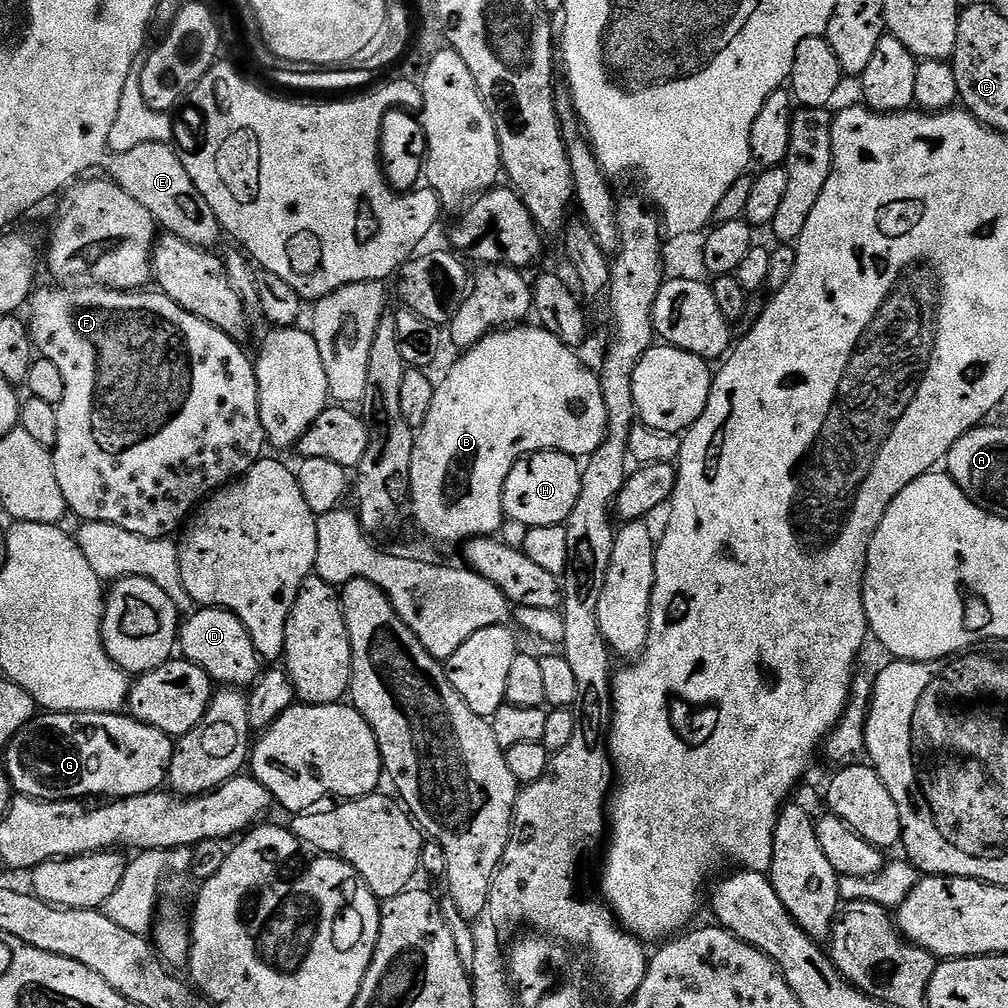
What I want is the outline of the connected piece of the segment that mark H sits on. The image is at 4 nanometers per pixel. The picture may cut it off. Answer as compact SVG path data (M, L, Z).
M533 452L532 455L523 457L512 467L504 483L504 511L507 519L522 522L528 529L564 524L570 510L574 510L574 502L578 502L581 471L577 457L567 456L565 452Z

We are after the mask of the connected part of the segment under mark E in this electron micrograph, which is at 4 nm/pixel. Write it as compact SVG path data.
M133 144L117 152L107 161L108 172L113 184L122 186L134 202L142 202L146 210L155 218L157 225L167 235L177 236L199 248L211 249L222 237L220 223L216 220L214 210L210 210L210 202L198 194L198 186L186 174L186 166L182 166L180 153L172 144Z

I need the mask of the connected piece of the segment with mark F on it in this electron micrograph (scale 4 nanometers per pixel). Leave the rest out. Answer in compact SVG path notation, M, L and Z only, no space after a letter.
M40 286L33 291L26 305L26 323L32 336L33 349L43 359L52 360L54 366L62 370L62 379L66 381L66 394L62 394L62 402L56 409L58 442L52 452L54 470L57 471L58 483L62 486L72 516L81 516L79 519L84 522L97 520L117 524L122 526L122 530L130 530L130 534L142 534L142 538L168 538L181 531L182 525L201 501L250 471L265 455L266 437L262 419L259 418L256 366L232 337L202 318L182 310L182 306L159 290L121 292L118 288L91 287L68 289Z

